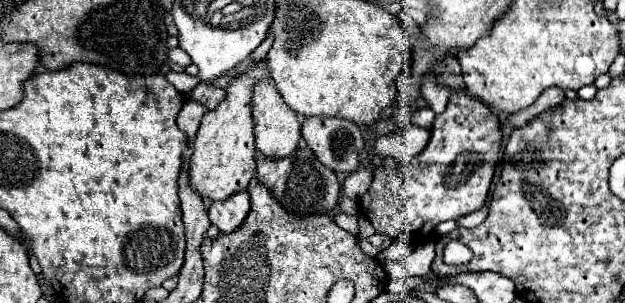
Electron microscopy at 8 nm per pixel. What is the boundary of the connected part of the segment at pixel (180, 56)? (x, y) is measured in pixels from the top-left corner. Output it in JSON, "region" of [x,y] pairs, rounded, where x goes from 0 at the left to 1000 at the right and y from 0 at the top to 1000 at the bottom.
{"region":[[[277,158],[277,165],[270,165],[270,198],[274,198],[280,218],[290,218],[290,224],[296,224],[296,218],[306,211],[302,178],[299,178],[296,165],[290,165],[290,158]]]}

